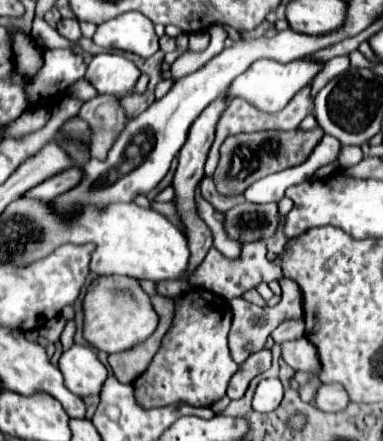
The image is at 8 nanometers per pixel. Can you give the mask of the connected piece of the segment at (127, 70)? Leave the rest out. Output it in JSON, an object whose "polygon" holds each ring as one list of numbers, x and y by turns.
{"polygon":[[100,53,88,65,86,79,102,95,112,95,116,99,126,97,134,91,140,69,126,57,116,53]]}

